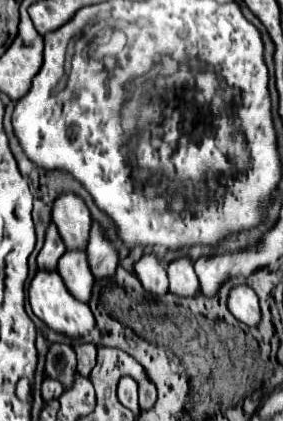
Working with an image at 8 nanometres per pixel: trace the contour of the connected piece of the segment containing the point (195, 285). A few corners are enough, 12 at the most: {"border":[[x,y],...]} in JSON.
{"border":[[189,258],[169,264],[169,290],[199,294],[199,278]]}

